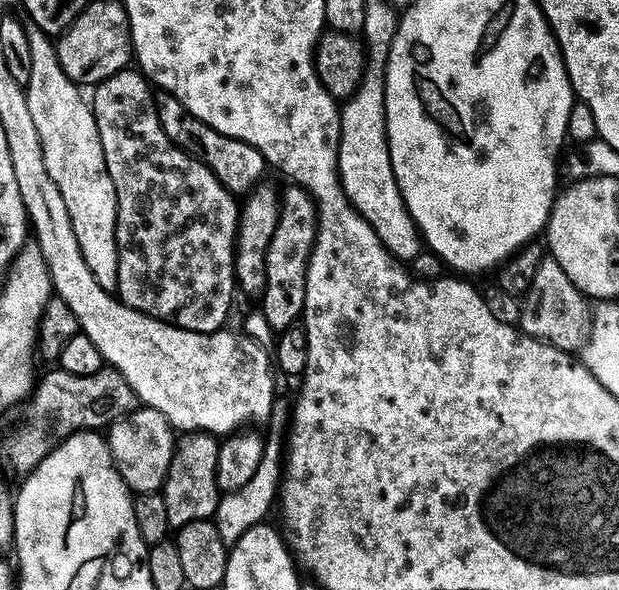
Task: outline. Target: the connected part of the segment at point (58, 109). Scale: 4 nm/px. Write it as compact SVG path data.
M36 43L29 44L28 50L30 51L30 79L26 86L28 92L28 101L26 101L26 108L30 111L30 119L34 119L34 131L38 131L38 139L42 147L42 169L48 172L48 177L52 180L52 185L56 188L56 193L60 196L60 201L64 204L62 208L63 216L66 221L72 224L72 237L74 240L75 248L80 250L82 259L86 261L86 267L90 267L90 271L94 275L94 279L104 289L109 291L115 290L116 280L118 279L118 251L116 250L116 192L114 191L114 183L108 174L108 168L104 162L104 152L102 151L102 139L98 135L98 123L92 114L91 104L83 97L81 86L77 85L75 81L71 81L68 76L64 74L64 69L60 65L60 59L57 50L52 50L48 45L36 45Z

